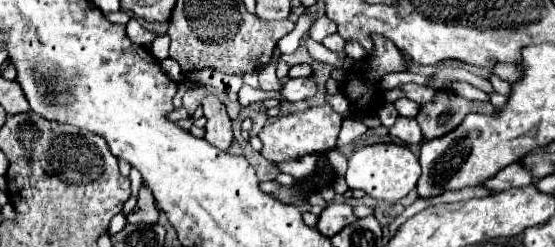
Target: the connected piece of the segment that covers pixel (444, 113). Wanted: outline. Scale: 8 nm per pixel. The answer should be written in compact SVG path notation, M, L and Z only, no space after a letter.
M444 89L438 93L438 97L432 103L426 103L420 107L416 121L422 127L422 133L426 139L436 139L436 137L444 137L450 131L454 131L468 113L496 115L498 111L490 103L468 101Z

